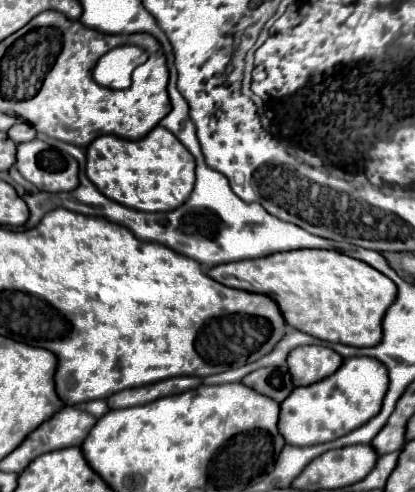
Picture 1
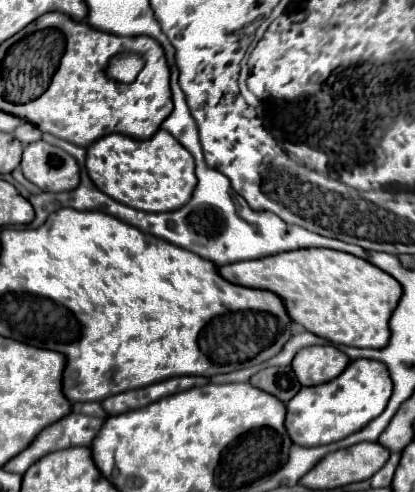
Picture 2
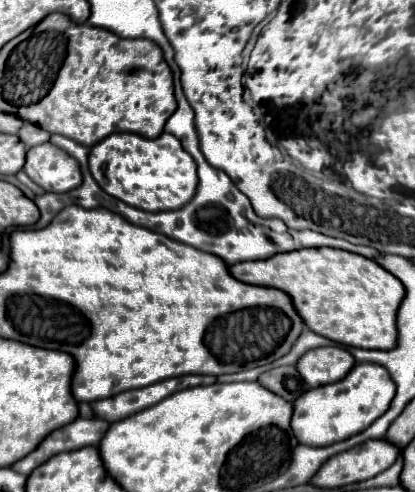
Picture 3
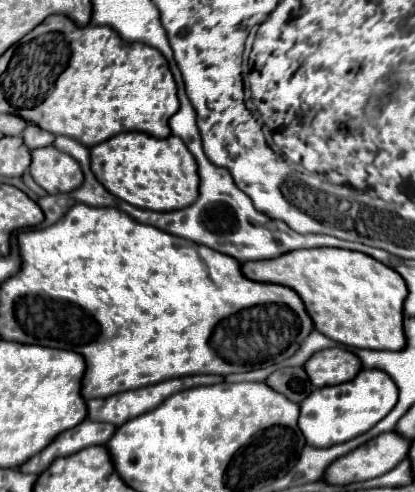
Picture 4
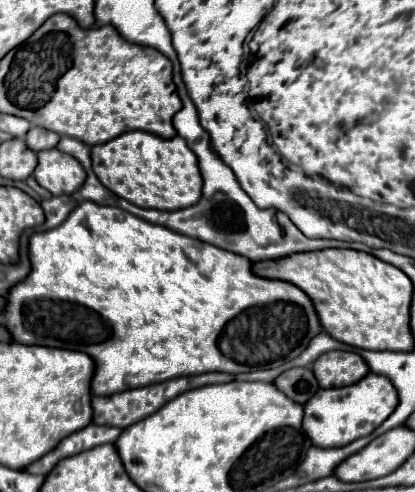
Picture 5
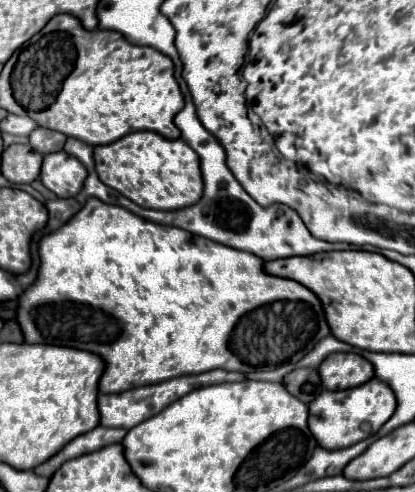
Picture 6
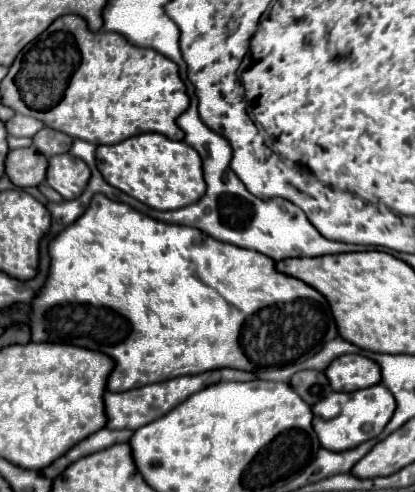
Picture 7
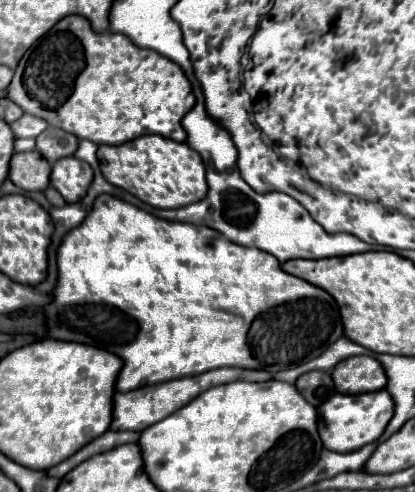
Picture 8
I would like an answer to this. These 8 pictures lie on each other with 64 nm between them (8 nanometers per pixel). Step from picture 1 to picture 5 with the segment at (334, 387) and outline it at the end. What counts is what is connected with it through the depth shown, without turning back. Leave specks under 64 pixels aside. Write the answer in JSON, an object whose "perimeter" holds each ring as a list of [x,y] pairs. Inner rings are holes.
{"perimeter":[[[368,372],[362,380],[342,388],[320,388],[308,404],[304,404],[304,432],[318,448],[336,448],[368,436],[398,406],[398,394],[386,376]]]}

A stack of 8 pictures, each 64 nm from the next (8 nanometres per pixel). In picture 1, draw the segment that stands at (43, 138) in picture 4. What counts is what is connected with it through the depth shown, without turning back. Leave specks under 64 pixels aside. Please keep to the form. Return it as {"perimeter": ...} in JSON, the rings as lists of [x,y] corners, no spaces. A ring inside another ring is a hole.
{"perimeter":[[[18,122],[18,124],[14,124],[6,134],[8,134],[16,144],[20,144],[20,142],[34,140],[36,130],[34,130],[30,124],[26,124],[26,122]]]}

